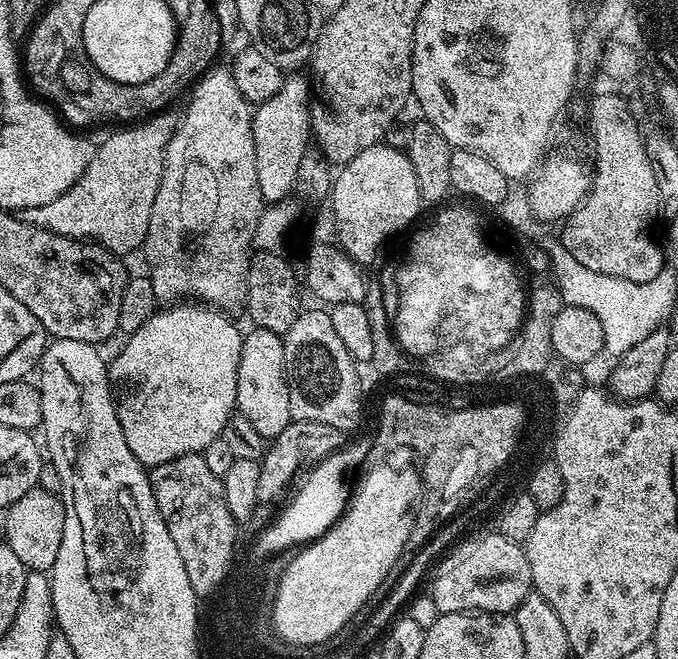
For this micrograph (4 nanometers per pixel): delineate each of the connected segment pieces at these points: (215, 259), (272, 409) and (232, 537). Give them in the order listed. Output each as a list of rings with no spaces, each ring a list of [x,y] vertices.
[[[213,67],[211,71],[200,77],[198,83],[191,89],[190,96],[193,100],[189,102],[188,109],[179,117],[176,132],[170,138],[165,148],[165,168],[162,170],[161,184],[158,186],[157,198],[154,199],[153,210],[150,213],[149,229],[142,245],[144,260],[148,263],[146,275],[154,286],[154,294],[160,302],[199,302],[209,305],[217,310],[229,310],[245,303],[248,298],[248,275],[250,274],[250,262],[254,255],[252,239],[257,239],[258,229],[262,223],[262,217],[266,211],[266,201],[262,190],[259,188],[257,162],[255,161],[254,134],[252,133],[253,109],[246,98],[234,86],[234,78],[227,67]]]
[[[253,327],[251,331],[245,331],[242,336],[236,379],[236,407],[239,415],[250,418],[258,434],[271,438],[282,434],[282,430],[286,430],[286,426],[293,421],[284,337],[279,332],[271,332],[265,328]]]
[[[200,454],[179,456],[159,464],[151,469],[150,479],[166,530],[170,530],[174,546],[178,546],[178,554],[182,554],[186,574],[190,574],[190,586],[197,597],[204,598],[229,579],[234,564],[232,551],[236,548],[238,525],[226,506],[224,481],[210,471]]]

